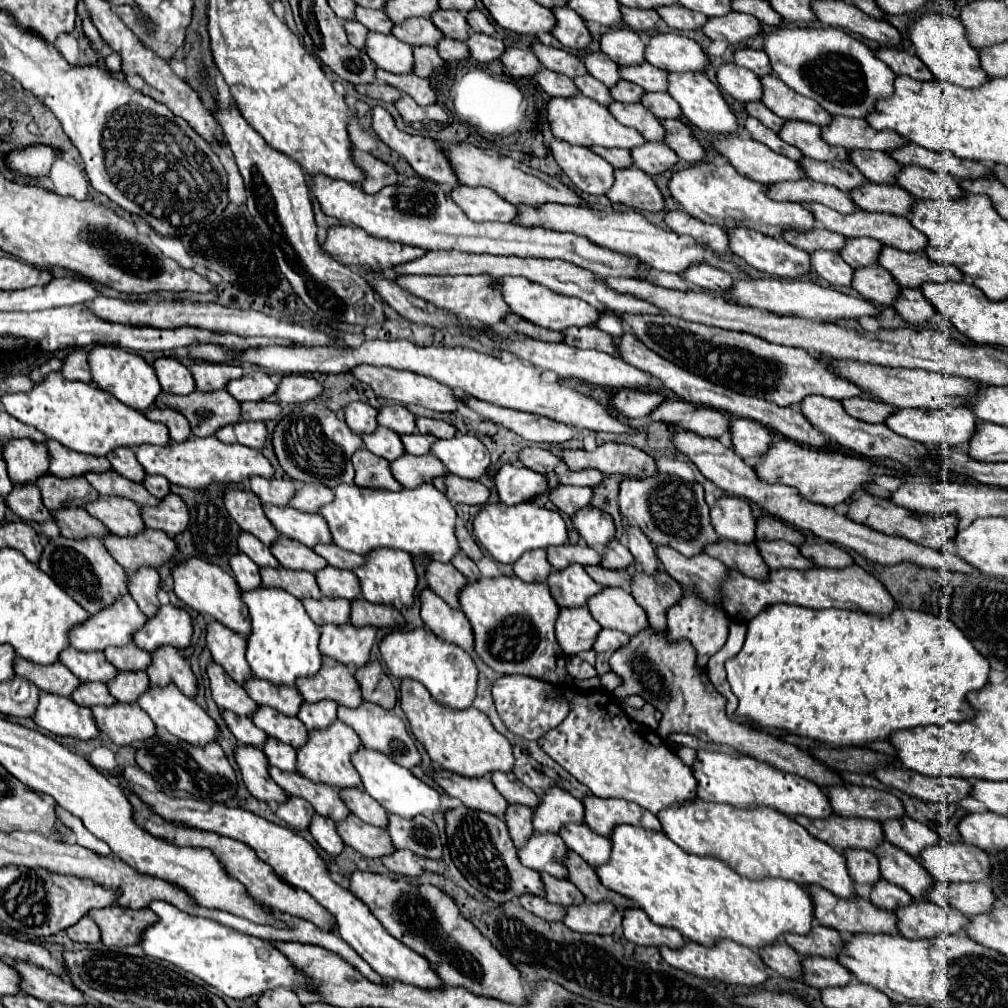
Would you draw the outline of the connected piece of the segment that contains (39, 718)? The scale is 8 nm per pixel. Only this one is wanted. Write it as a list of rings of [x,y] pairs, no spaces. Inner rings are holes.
[[[41,692],[33,720],[37,726],[57,736],[71,736],[77,740],[99,736],[99,728],[95,726],[95,718],[89,708],[75,704],[71,698],[59,698],[47,692]]]

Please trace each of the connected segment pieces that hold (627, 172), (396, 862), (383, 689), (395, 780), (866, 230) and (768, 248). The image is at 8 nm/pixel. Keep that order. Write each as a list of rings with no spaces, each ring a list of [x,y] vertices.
[[[639,168],[615,170],[615,184],[607,196],[611,202],[621,202],[635,210],[665,210],[665,198],[661,196],[653,178]]]
[[[395,850],[395,854],[385,856],[381,860],[387,866],[387,870],[393,874],[409,878],[419,878],[423,874],[423,866],[415,860],[415,854],[411,854],[411,850]]]
[[[371,660],[365,668],[359,668],[355,672],[355,678],[359,680],[359,684],[363,684],[361,686],[363,698],[367,702],[373,702],[387,710],[393,710],[393,706],[397,704],[397,694],[395,694],[391,678],[383,672],[383,668],[377,660]]]
[[[359,748],[359,752],[353,756],[353,764],[355,764],[355,768],[363,780],[367,794],[371,794],[389,814],[399,814],[401,818],[415,818],[417,814],[431,816],[435,812],[441,812],[441,814],[449,812],[441,804],[441,796],[443,796],[441,792],[437,792],[435,788],[421,782],[407,768],[395,764],[385,754],[375,752],[375,750],[367,750],[367,748]]]
[[[809,204],[809,210],[815,214],[815,220],[817,220],[817,226],[829,230],[829,232],[837,232],[845,238],[861,238],[861,236],[867,236],[867,238],[875,238],[879,240],[883,246],[891,246],[891,248],[897,248],[897,250],[903,250],[903,252],[925,252],[925,246],[927,246],[927,238],[909,224],[907,218],[903,216],[893,216],[893,214],[871,214],[871,212],[863,212],[863,210],[857,210],[855,214],[841,214],[841,212],[835,212],[823,204]]]
[[[731,228],[727,234],[731,238],[731,252],[743,258],[749,266],[753,266],[759,272],[765,272],[777,278],[791,278],[791,280],[811,272],[811,256],[799,248],[789,246],[783,238],[769,238],[749,228]]]

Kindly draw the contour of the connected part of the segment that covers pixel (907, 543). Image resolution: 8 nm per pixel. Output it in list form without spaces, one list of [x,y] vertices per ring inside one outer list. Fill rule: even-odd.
[[[681,430],[681,432],[673,432],[671,442],[673,442],[677,452],[687,456],[699,468],[699,472],[705,478],[709,478],[713,484],[723,488],[727,494],[751,500],[751,502],[759,504],[761,508],[765,508],[771,516],[775,516],[775,518],[779,518],[783,522],[789,522],[799,530],[807,530],[807,532],[815,534],[821,540],[833,542],[833,544],[843,546],[843,548],[851,548],[851,550],[859,552],[861,556],[865,556],[871,562],[877,562],[881,566],[893,566],[893,564],[901,564],[901,562],[911,562],[911,564],[917,564],[921,568],[939,568],[939,570],[949,570],[949,572],[959,572],[959,574],[969,574],[969,576],[975,576],[975,578],[983,578],[983,574],[979,570],[975,570],[971,564],[963,562],[957,556],[949,556],[949,554],[945,554],[941,550],[935,550],[935,548],[919,546],[919,544],[915,544],[911,540],[905,540],[905,538],[897,538],[897,536],[887,536],[887,534],[875,532],[873,528],[867,528],[865,524],[857,524],[857,522],[853,522],[853,520],[849,520],[845,516],[835,514],[833,508],[825,508],[821,504],[807,502],[805,498],[799,496],[797,490],[791,490],[789,486],[765,484],[765,482],[757,480],[757,476],[751,470],[751,466],[747,466],[731,448],[723,446],[715,438],[703,438],[703,436],[697,436],[693,432]]]

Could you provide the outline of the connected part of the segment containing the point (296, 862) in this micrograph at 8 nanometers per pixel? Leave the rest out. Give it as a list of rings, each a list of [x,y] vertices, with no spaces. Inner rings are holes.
[[[121,778],[121,786],[129,788],[135,792],[141,800],[145,800],[157,814],[161,814],[167,820],[173,820],[183,826],[215,832],[221,836],[229,836],[233,840],[239,840],[253,848],[257,856],[267,862],[275,874],[285,880],[287,884],[293,884],[305,892],[309,892],[325,910],[329,910],[335,916],[335,928],[337,934],[353,946],[353,950],[381,976],[381,978],[395,978],[395,982],[407,982],[413,986],[419,986],[423,990],[441,990],[443,982],[435,974],[435,970],[429,966],[427,958],[419,956],[413,952],[409,946],[393,938],[381,922],[371,914],[371,910],[349,890],[341,888],[329,878],[329,868],[325,860],[317,854],[317,850],[299,834],[293,834],[291,828],[277,826],[253,812],[241,810],[241,808],[229,808],[225,804],[209,804],[209,802],[199,802],[199,800],[181,800],[181,798],[167,798],[161,792],[153,794],[137,784],[131,784],[129,780]]]

